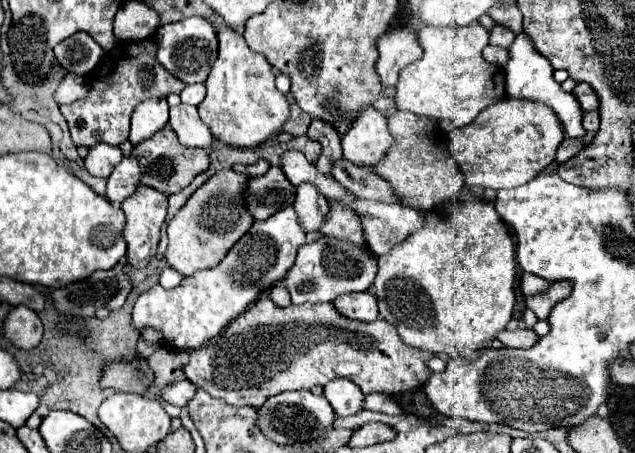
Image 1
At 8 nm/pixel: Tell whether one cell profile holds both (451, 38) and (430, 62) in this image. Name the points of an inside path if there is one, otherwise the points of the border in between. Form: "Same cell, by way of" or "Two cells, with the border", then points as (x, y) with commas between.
Same cell, by way of (441, 50)

